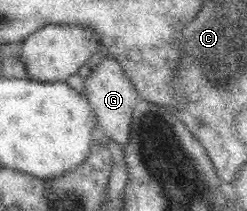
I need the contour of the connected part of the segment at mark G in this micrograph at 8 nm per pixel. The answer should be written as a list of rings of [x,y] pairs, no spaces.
[[[107,54],[102,55],[100,60],[98,65],[91,71],[91,74],[84,80],[82,93],[86,96],[88,104],[92,106],[97,127],[104,131],[105,137],[109,137],[120,149],[124,150],[128,139],[130,139],[132,113],[141,99],[131,80],[121,68],[121,64]]]

